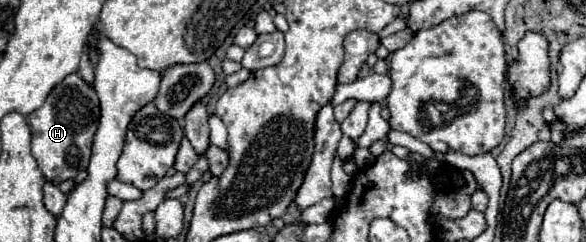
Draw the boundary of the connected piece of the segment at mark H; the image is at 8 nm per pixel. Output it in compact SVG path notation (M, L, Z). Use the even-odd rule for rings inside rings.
M77 73L67 75L53 91L47 101L27 115L33 131L31 151L45 179L51 183L61 183L75 179L79 171L85 171L91 157L91 139L99 123L99 101L93 91Z

